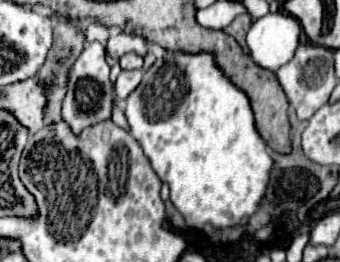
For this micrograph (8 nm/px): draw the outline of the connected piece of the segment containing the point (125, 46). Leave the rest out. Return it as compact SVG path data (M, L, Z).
M111 30L111 36L105 44L105 50L109 56L113 58L121 58L123 54L127 52L137 52L141 56L145 56L145 40L139 38L139 36L131 36L131 34L125 34L121 30Z

